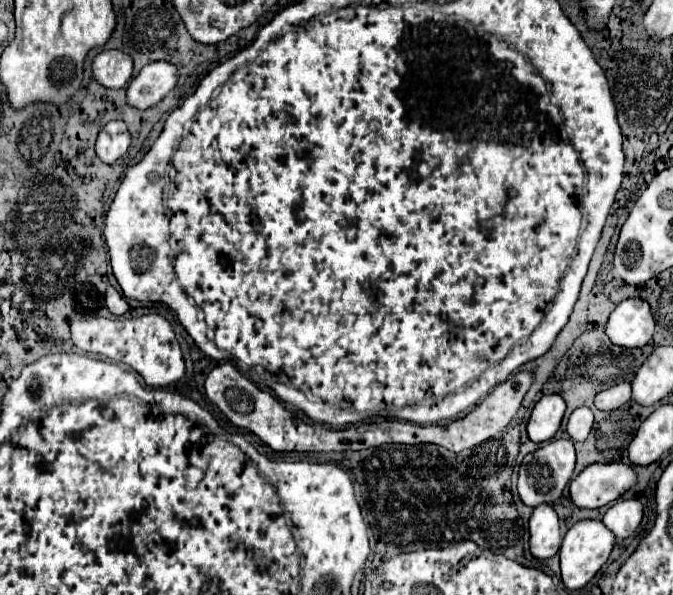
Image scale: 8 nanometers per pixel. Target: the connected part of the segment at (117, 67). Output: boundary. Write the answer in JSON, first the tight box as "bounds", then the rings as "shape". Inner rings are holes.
{"bounds":[92,51,132,89],"shape":[[[102,51],[92,59],[92,79],[106,89],[124,89],[132,77],[132,59],[118,51]]]}

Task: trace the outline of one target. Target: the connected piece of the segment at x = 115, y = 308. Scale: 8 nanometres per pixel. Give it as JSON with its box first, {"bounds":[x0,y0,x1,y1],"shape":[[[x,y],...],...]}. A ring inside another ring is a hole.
{"bounds":[104,287,128,315],"shape":[[[108,287],[106,293],[104,293],[104,301],[106,301],[106,307],[110,309],[112,315],[124,315],[128,311],[128,303],[126,299],[114,289],[114,287]]]}

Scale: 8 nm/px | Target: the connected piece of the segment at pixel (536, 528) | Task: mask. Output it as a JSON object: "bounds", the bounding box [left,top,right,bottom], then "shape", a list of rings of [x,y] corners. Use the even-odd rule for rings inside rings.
{"bounds":[530,505,562,559],"shape":[[[540,505],[534,509],[530,521],[530,553],[536,559],[550,559],[558,553],[562,535],[560,535],[560,523],[558,515],[550,505]]]}

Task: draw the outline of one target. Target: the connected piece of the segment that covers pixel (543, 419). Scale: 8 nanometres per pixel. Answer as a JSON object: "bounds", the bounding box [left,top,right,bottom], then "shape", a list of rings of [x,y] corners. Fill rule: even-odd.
{"bounds":[526,395,566,443],"shape":[[[544,395],[532,409],[530,421],[526,425],[530,441],[534,443],[550,441],[562,423],[564,411],[566,411],[566,403],[560,395]]]}

